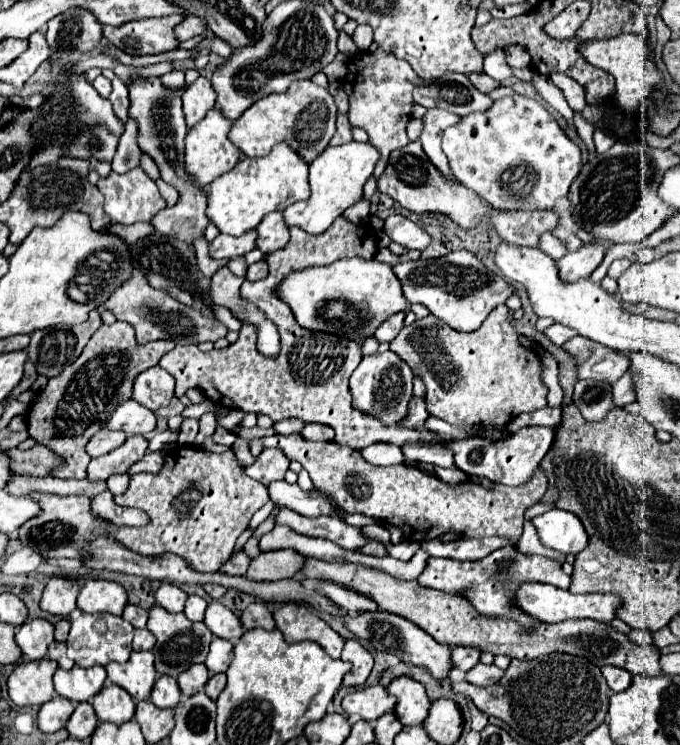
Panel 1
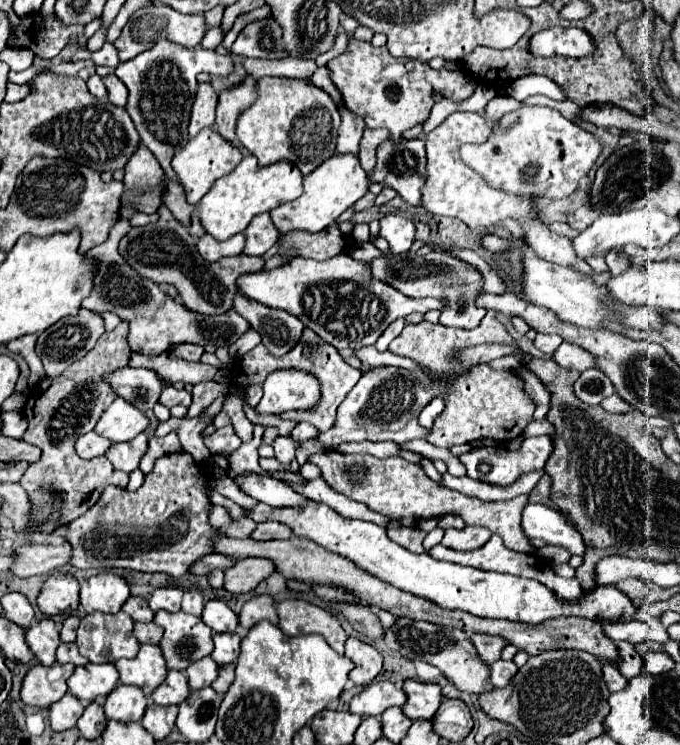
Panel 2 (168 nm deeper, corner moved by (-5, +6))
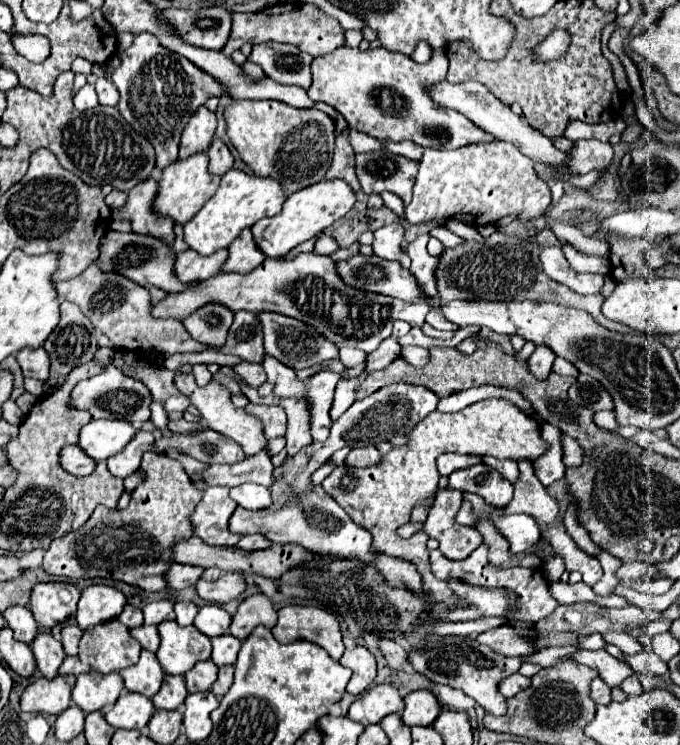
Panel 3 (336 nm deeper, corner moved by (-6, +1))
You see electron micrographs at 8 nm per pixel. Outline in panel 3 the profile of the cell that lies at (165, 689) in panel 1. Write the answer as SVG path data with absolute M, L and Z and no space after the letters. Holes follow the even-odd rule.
M166 674L160 690L152 696L152 702L158 710L176 710L178 706L184 704L186 696L188 696L188 692L186 692L184 678Z

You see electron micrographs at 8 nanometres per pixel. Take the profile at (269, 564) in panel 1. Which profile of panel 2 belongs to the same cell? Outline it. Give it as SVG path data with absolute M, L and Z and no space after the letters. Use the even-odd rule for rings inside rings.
M263 557L239 559L231 569L225 571L225 589L231 593L253 591L261 581L275 573L275 563Z

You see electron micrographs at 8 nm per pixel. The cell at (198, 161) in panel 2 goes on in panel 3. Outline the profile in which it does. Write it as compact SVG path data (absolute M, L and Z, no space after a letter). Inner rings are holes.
M204 152L190 156L188 160L176 160L174 164L162 170L162 176L158 180L158 192L152 202L152 210L160 218L164 216L172 218L174 224L186 224L202 208L202 204L214 196L218 184L220 184L220 176L212 176L208 172L208 156Z

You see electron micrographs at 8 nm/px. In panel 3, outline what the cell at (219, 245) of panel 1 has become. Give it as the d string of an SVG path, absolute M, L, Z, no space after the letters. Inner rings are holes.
M186 250L186 252L176 254L174 274L184 284L200 282L200 280L206 280L208 276L214 276L216 272L220 272L220 264L224 264L226 258L228 258L226 250L214 252L212 256L196 256L196 252Z

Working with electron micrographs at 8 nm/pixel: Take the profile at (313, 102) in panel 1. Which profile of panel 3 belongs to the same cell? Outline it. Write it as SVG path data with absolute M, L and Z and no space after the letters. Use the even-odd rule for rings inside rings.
M238 100L226 106L226 134L232 146L238 150L242 162L252 168L252 172L260 178L274 178L282 184L286 194L308 188L320 180L324 180L324 172L332 162L334 148L334 122L320 110L298 110L288 104L280 104L276 100Z

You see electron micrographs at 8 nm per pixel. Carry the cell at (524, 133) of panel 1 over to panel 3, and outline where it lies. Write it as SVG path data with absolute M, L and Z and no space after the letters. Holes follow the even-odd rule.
M578 140L574 142L570 156L570 172L590 172L592 168L604 168L614 158L614 148L608 142L598 140Z

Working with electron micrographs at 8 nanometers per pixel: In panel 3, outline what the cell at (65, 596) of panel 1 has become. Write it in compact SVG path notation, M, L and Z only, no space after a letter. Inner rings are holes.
M48 582L34 584L30 592L28 606L34 614L34 620L44 630L54 628L56 624L66 622L76 612L80 590L74 584L66 582Z

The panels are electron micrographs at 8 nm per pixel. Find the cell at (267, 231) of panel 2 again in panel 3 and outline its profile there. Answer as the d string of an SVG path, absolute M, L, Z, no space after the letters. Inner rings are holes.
M246 228L240 236L228 246L228 260L222 264L222 272L250 272L260 264L264 256L256 252L256 244L252 244L252 232Z

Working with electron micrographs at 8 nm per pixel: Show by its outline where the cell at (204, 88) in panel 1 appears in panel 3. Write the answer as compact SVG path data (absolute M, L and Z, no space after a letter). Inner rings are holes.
M206 106L200 108L200 112L196 112L196 116L192 116L192 120L188 122L188 126L182 132L178 160L184 160L198 152L206 152L214 138L214 130L216 130L214 112L210 112Z

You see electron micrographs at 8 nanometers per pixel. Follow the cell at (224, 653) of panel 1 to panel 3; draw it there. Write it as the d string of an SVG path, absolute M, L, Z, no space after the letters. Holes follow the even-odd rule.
M222 634L210 640L212 642L212 662L216 666L224 664L234 664L238 650L240 650L240 640L236 640L232 634Z

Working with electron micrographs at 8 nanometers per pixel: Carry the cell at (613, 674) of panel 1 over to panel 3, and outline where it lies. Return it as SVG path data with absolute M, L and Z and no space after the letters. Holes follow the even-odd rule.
M596 678L592 684L590 684L590 694L588 694L596 704L608 704L610 702L610 686L602 680L602 678Z

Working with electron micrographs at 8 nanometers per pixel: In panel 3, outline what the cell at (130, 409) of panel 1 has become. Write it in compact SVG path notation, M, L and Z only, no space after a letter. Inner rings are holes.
M90 420L80 430L78 446L86 452L94 462L106 460L108 456L120 452L136 430L126 420Z

